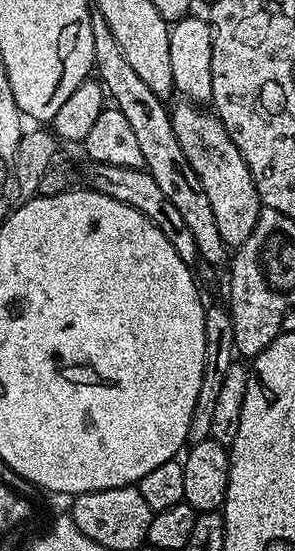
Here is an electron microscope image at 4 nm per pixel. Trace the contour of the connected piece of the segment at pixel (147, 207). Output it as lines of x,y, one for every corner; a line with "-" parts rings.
91,162
88,167
86,185
90,189
101,192
105,196
113,196
113,200
121,200
121,204
129,204
129,208
137,208
137,212
141,212
141,216
145,216
161,229
162,234
169,240
169,244
173,245
177,256
180,256
187,266
192,267
198,263
200,257
196,241
193,240
193,232
186,227
182,215
166,199
165,194
157,185
157,180
153,179
146,168
117,168
113,164
101,164
100,162

